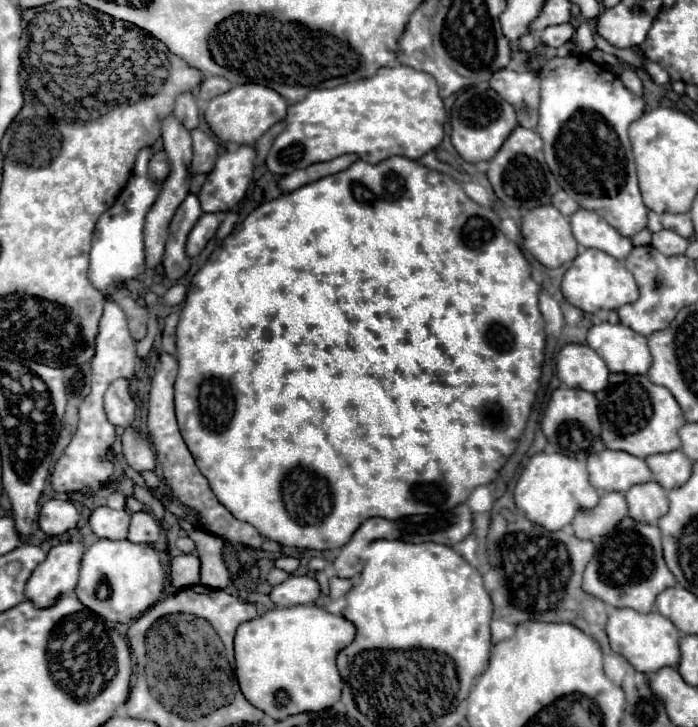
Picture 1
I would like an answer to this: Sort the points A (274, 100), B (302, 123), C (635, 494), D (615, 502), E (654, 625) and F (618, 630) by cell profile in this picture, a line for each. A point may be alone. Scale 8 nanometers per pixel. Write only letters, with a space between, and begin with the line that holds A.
A
B
C
D
E F

